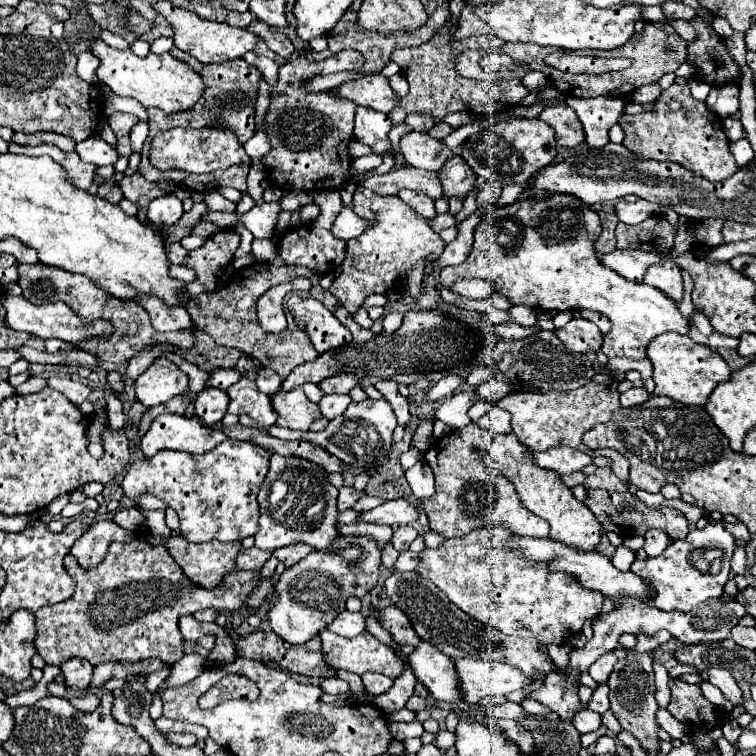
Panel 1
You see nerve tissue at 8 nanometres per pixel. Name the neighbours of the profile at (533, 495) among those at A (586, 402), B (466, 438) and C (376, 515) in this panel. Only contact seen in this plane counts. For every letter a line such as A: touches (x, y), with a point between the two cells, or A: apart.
A: touches (518, 439)
B: touches (513, 487)
C: apart

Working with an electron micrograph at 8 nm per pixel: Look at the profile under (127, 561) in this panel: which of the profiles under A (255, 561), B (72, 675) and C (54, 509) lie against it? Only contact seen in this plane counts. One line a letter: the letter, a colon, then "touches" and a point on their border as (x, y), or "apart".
A: touches (247, 571)
B: touches (78, 658)
C: apart

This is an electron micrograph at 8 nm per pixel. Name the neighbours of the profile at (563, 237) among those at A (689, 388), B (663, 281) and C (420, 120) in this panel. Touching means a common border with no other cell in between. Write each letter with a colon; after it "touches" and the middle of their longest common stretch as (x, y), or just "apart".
A: touches (661, 334)
B: touches (660, 290)
C: apart

